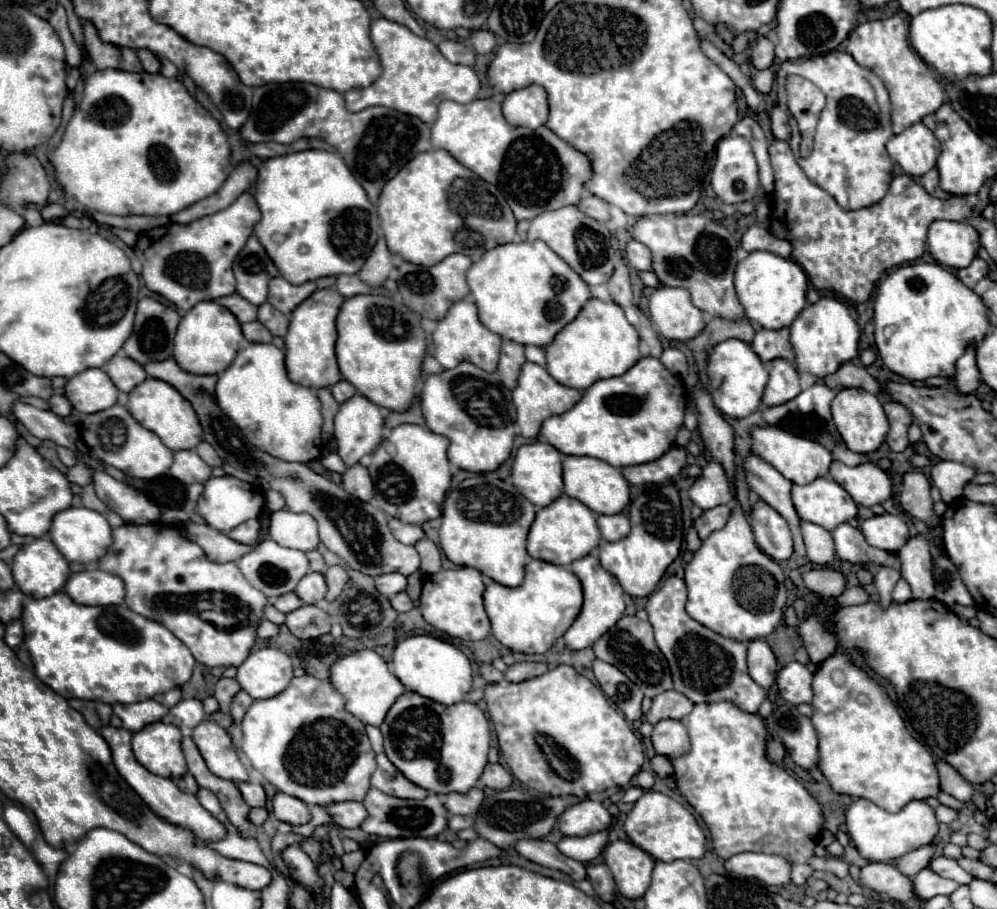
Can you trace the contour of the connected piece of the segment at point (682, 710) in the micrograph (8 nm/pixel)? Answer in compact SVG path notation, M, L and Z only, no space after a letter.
M666 690L664 694L658 694L652 700L652 708L646 712L646 720L650 724L656 724L658 720L664 720L664 718L680 720L690 714L692 706L694 704L684 694L680 694L676 690Z

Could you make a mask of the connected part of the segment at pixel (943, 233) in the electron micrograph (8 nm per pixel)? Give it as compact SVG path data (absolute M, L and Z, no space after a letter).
M936 220L928 228L928 252L932 258L950 268L966 268L980 248L980 238L974 226L964 222Z

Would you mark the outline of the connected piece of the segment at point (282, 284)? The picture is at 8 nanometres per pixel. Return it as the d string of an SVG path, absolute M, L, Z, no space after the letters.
M276 276L270 282L270 290L268 290L268 302L272 306L276 306L276 310L290 314L300 302L304 302L304 298L308 298L312 292L316 290L316 282L304 282L300 286L294 286L290 282L286 282L284 278Z

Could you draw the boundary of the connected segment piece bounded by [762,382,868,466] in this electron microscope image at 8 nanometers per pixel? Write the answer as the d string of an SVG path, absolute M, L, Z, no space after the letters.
M816 382L812 384L808 390L800 392L796 398L792 398L790 402L786 404L780 404L780 406L774 406L774 408L766 408L764 414L762 414L762 424L772 424L772 426L780 426L792 434L800 434L802 438L808 438L808 440L814 440L818 444L822 444L824 448L830 450L830 454L834 456L834 460L840 460L844 462L846 466L858 466L858 464L864 464L868 462L866 456L862 454L856 454L852 450L848 450L848 446L844 446L844 440L840 438L834 422L832 422L832 416L830 416L830 402L832 398L836 396L834 390L830 390L824 382Z

